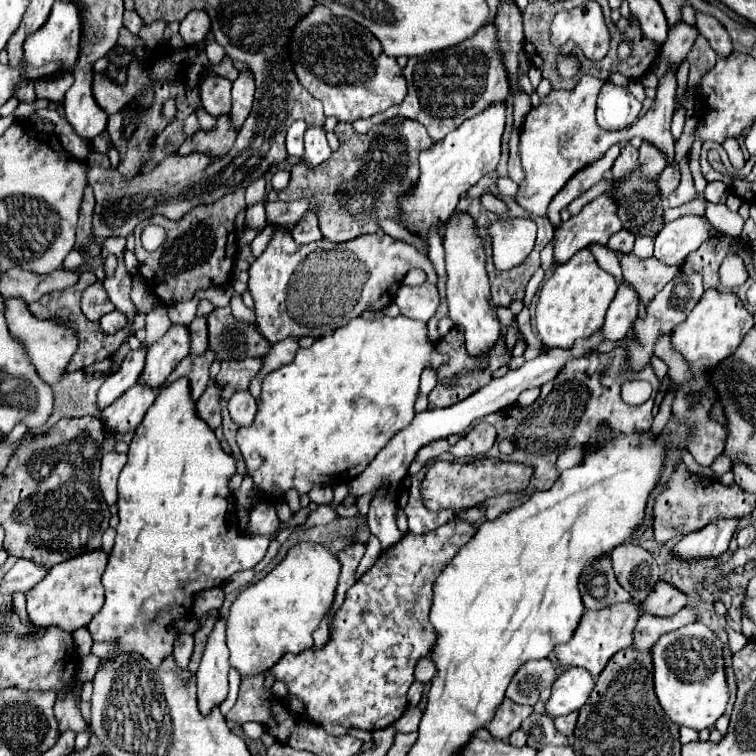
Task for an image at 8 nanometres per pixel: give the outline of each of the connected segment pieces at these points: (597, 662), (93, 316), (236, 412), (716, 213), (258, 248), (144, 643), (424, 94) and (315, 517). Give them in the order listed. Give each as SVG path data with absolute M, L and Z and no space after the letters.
M637 602L615 604L615 606L603 608L599 612L587 610L585 616L581 618L581 624L579 624L577 632L573 634L573 638L567 644L561 644L555 648L555 656L559 658L561 664L581 666L597 678L599 672L605 668L605 664L609 662L609 658L615 652L633 646L633 628L635 628L639 616L641 616L641 608Z
M101 282L91 284L91 286L83 292L81 310L83 310L83 314L85 314L89 320L93 320L93 322L97 322L103 314L115 310L115 306L111 304L111 300L109 300L109 296L107 296L107 292L105 292L105 288L103 288Z
M237 392L229 400L229 414L231 414L231 420L237 426L253 424L255 414L257 414L257 402L255 402L255 398L249 392Z
M705 204L705 214L707 214L707 220L711 224L715 224L717 230L723 230L731 236L739 236L741 230L743 230L743 224L745 220L735 214L735 212L729 212L725 204Z
M268 224L252 241L250 244L252 254L258 258L267 247L269 240L271 240L275 232L275 227L272 224Z
M175 380L173 384L161 384L155 402L151 404L149 412L145 414L145 418L141 420L141 424L137 426L133 440L129 444L129 452L127 452L127 464L119 476L119 526L117 526L117 538L115 538L115 546L109 554L109 564L103 572L103 586L105 586L105 604L99 610L99 614L93 616L93 620L89 622L87 630L91 632L93 640L119 640L121 646L119 650L135 650L139 654L143 654L149 662L153 662L155 666L161 664L161 660L165 656L169 656L173 652L173 640L175 640L175 632L171 632L171 622L177 618L183 618L187 614L191 614L191 606L193 606L193 596L201 590L213 588L213 586L221 586L225 580L229 580L235 572L253 568L267 552L271 538L269 536L259 536L259 538L243 538L243 534L237 528L235 522L235 498L233 492L229 488L231 478L237 474L237 460L227 454L215 432L207 426L201 424L201 420L197 420L197 416L193 416L193 404L195 400L189 400L189 380Z
M495 24L481 28L469 40L453 48L447 48L443 52L409 58L407 66L403 68L403 76L409 84L407 98L401 104L377 116L356 120L353 122L355 132L365 134L373 124L389 120L393 116L403 116L403 118L413 118L421 122L433 140L441 140L453 128L457 128L463 120L473 118L491 102L509 98L509 72L497 48Z
M319 505L318 509L312 511L308 519L304 523L304 528L309 529L315 525L326 525L332 522L337 517L335 510L331 509L330 505Z

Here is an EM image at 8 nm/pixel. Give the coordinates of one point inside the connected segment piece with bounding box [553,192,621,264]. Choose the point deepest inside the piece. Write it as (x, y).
(598, 220)

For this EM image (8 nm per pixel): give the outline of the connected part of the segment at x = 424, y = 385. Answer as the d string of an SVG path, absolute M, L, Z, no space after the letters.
M429 365L423 371L423 374L421 375L418 397L427 396L431 392L431 390L433 390L433 388L436 386L437 371L435 370L437 370L437 368L433 368L432 366Z

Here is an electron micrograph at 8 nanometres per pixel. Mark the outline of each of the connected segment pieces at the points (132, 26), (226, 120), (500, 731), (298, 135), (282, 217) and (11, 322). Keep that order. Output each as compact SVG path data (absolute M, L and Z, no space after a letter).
M127 10L125 12L125 16L123 16L123 24L125 24L125 28L131 32L131 34L139 34L139 30L145 26L145 22L143 22L143 18L135 12L135 10Z
M221 114L217 118L217 126L213 130L197 130L193 136L189 136L181 148L179 154L191 154L191 152L203 152L209 156L223 156L231 150L233 142L237 138L237 128L233 128L231 114Z
M505 698L503 704L499 706L495 718L487 726L487 730L497 738L497 740L507 740L511 732L521 728L521 722L531 716L533 706L523 706L523 704L513 704L513 700Z
M297 120L289 126L287 130L287 154L301 158L305 154L305 146L303 146L303 132L305 132L307 124L303 120Z
M295 200L295 202L267 202L265 210L267 210L267 220L269 222L277 222L277 224L285 224L289 230L295 228L295 224L303 218L303 214L307 212L309 204L305 200Z
M5 298L5 320L7 320L9 332L13 334L13 338L19 340L19 344L23 346L31 364L35 366L37 376L49 386L57 384L57 380L61 380L65 376L67 364L71 362L73 354L77 352L77 346L79 346L77 330L69 322L63 322L59 318L41 320L41 318L33 316L29 306L21 298Z

